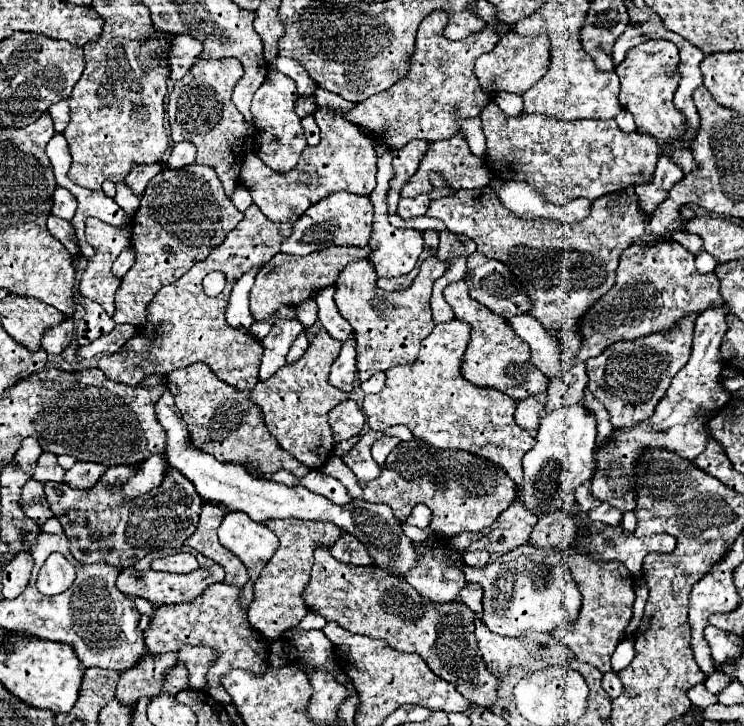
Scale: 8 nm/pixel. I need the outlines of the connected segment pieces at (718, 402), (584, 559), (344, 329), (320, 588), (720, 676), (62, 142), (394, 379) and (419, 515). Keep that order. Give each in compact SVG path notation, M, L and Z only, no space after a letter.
M726 305L718 309L702 311L694 321L694 341L692 341L692 355L686 367L682 367L670 385L670 391L664 395L662 403L658 405L658 411L654 413L654 419L648 419L644 425L638 423L638 427L626 427L626 431L614 431L614 435L604 443L604 447L598 451L598 471L592 479L592 495L600 501L606 501L620 509L622 513L634 511L634 491L632 491L632 477L634 477L634 459L638 459L638 451L642 447L666 447L670 451L676 451L684 459L692 461L694 455L700 455L706 445L708 431L704 427L704 415L706 409L722 407L728 401L728 391L720 391L718 377L724 367L718 347L722 341L722 335L726 333Z
M572 511L572 519L578 525L578 533L576 533L576 543L568 553L566 565L572 571L572 575L580 587L582 606L578 619L564 627L556 627L552 637L556 641L568 645L578 661L590 663L590 665L598 667L602 673L608 673L608 671L612 671L610 657L612 657L614 649L618 647L618 643L622 643L626 639L626 627L632 619L632 605L636 599L634 597L634 577L626 569L626 565L622 565L622 561L596 561L594 555L580 545L582 539L590 537L586 523L580 521L578 511L576 513Z
M334 287L322 289L316 295L316 303L318 303L318 309L320 309L318 311L318 319L324 325L324 329L332 337L344 341L352 333L352 327L350 327L350 323L336 309L336 303L334 303Z
M326 547L314 549L314 567L312 567L312 577L310 583L304 591L304 601L308 609L320 613L326 621L336 621L344 629L352 633L362 633L368 637L380 637L386 639L394 649L404 651L404 653L418 653L428 667L442 677L444 681L452 683L460 695L464 695L470 703L482 705L482 707L492 707L498 701L498 685L502 679L494 675L488 667L482 655L478 655L478 645L474 637L474 613L460 601L446 603L446 605L436 605L418 595L406 579L398 579L398 575L386 575L386 571L378 571L378 567L368 565L368 567L350 567L344 563L338 563Z
M716 667L714 675L710 675L710 677L704 681L704 685L710 689L710 693L716 693L716 691L720 691L720 689L726 685L726 679L728 679L728 675L724 675L720 667Z
M56 133L46 147L46 155L54 167L56 175L66 175L70 169L70 149L68 149L68 141L62 133Z
M452 319L438 323L422 341L420 355L412 365L396 365L386 371L386 385L376 395L366 395L364 413L374 431L390 425L406 425L414 437L434 449L468 451L496 463L516 483L524 487L522 457L534 447L530 433L516 425L516 401L492 387L476 387L462 375L462 361L470 339L468 323Z
M416 505L414 509L412 509L412 513L408 515L408 519L406 519L406 523L408 525L416 525L416 527L428 527L430 525L430 509L426 507L426 505Z

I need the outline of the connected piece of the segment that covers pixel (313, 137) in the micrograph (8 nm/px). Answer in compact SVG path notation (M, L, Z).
M312 115L302 119L302 127L304 127L304 135L308 139L308 145L318 145L320 143L320 129L318 129L318 125L316 125Z

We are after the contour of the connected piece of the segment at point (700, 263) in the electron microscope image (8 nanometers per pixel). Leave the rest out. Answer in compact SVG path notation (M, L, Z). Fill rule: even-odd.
M702 251L696 255L696 267L702 271L702 273L710 273L714 271L714 267L718 265L718 259L714 259L710 253Z

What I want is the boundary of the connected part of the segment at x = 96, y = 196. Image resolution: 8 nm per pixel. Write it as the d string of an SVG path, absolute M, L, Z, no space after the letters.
M62 177L62 185L64 185L66 189L70 189L70 191L76 195L76 199L78 199L78 209L76 209L74 219L72 219L72 225L74 225L74 229L76 229L76 237L78 237L78 245L80 245L82 255L90 259L96 251L94 251L94 247L88 245L86 239L84 239L84 223L86 223L86 219L88 219L88 217L96 217L96 219L100 219L100 221L106 221L106 223L110 223L110 225L114 225L114 227L124 229L124 227L128 225L128 223L126 223L128 217L126 217L124 209L122 209L114 199L110 199L110 197L104 195L102 189L98 189L98 191L82 189L82 187L78 187L76 183L72 183L68 177Z

